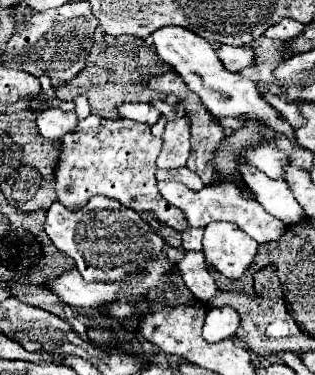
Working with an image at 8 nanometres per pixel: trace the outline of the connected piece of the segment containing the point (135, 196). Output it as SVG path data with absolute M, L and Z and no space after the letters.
M91 113L77 127L61 139L63 151L55 171L57 197L65 207L81 209L91 195L107 195L139 213L153 211L159 221L165 221L177 231L187 229L183 211L169 205L157 191L155 159L163 149L163 139L151 133L151 125L131 119L105 119Z

